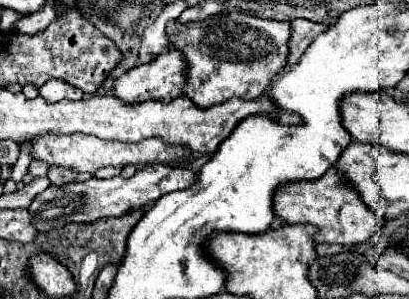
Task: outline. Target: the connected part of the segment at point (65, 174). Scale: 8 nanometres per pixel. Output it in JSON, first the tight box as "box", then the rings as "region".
{"box":[47,168,77,186],"region":[[[49,168],[49,172],[47,172],[47,178],[49,178],[49,182],[51,184],[55,184],[55,186],[63,186],[63,184],[69,184],[69,182],[73,182],[75,178],[77,178],[77,174],[75,172],[69,172],[69,170],[63,170],[63,168]]]}

